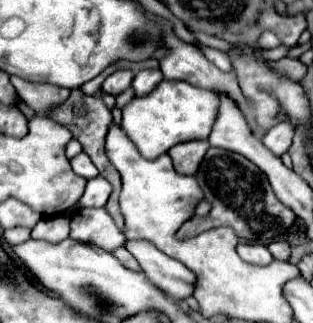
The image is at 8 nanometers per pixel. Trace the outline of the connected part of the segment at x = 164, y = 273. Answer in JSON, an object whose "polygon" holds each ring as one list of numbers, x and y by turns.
{"polygon":[[128,240,126,248,138,260,148,280,164,290,168,296,176,300,186,300,194,294,196,274,192,274,192,270,188,270,182,262,168,258,146,240]]}

